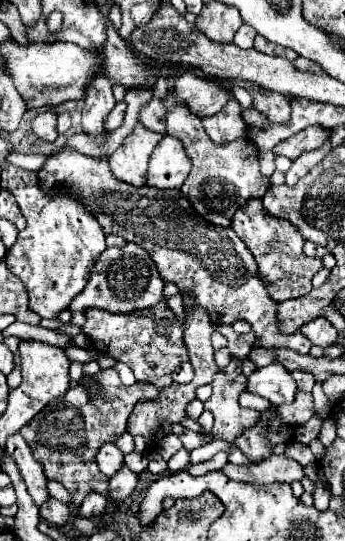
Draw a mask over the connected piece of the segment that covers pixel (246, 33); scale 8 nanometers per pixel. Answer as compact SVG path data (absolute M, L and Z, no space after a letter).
M243 24L237 32L235 32L235 40L233 44L237 44L239 48L253 48L253 40L255 40L255 30L251 30L251 26Z

